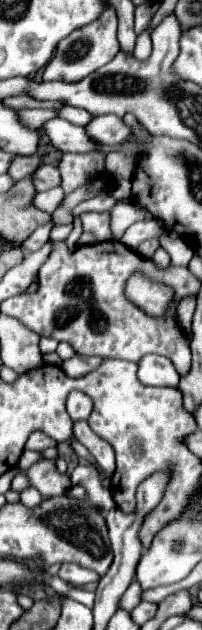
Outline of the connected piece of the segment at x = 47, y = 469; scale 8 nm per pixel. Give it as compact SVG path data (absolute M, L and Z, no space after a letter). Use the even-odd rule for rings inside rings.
M41 460L33 464L29 470L25 470L31 486L35 486L45 498L49 496L61 496L71 488L69 476L63 476L55 470L55 460Z

